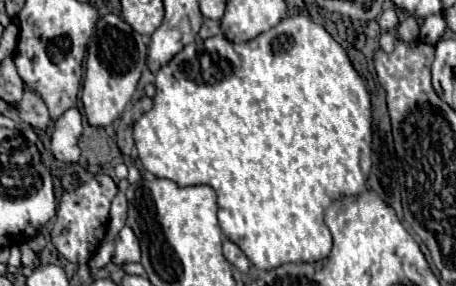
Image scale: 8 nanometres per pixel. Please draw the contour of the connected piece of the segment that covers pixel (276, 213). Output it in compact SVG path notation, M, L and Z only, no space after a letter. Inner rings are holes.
M287 16L271 30L243 44L235 44L227 40L223 34L211 36L207 40L197 42L195 46L183 48L165 66L161 66L155 74L155 88L157 92L153 96L153 108L145 112L133 126L133 138L139 150L139 160L147 172L151 172L157 178L173 180L177 186L183 188L201 184L211 186L217 192L219 226L223 234L231 242L235 242L259 270L271 270L287 262L315 262L331 252L331 232L323 220L323 210L333 200L339 200L343 194L360 194L366 189L372 167L372 129L369 92L365 90L365 84L359 78L359 74L353 70L347 52L327 34L323 26L311 22L307 16Z

